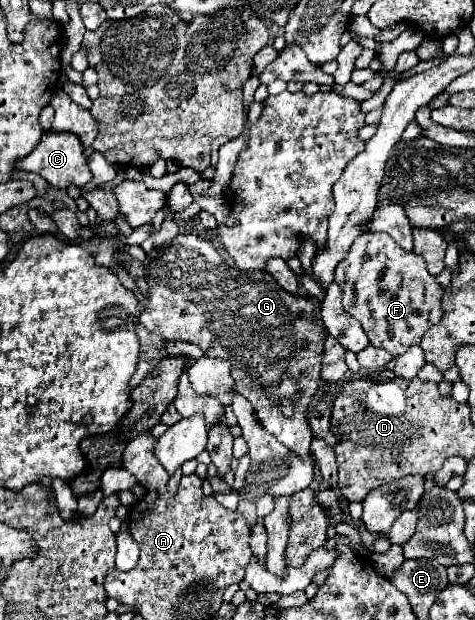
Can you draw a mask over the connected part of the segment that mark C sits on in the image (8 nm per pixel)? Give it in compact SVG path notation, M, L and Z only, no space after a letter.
M48 131L44 133L42 141L36 145L36 149L22 157L18 163L16 163L18 169L22 171L32 171L32 173L38 173L40 177L44 177L50 185L54 187L60 187L60 189L66 189L70 185L76 185L76 187L84 187L86 183L90 183L92 179L92 171L88 167L88 155L86 155L86 149L82 147L80 139L76 135L70 135L70 133L54 133L54 131Z

